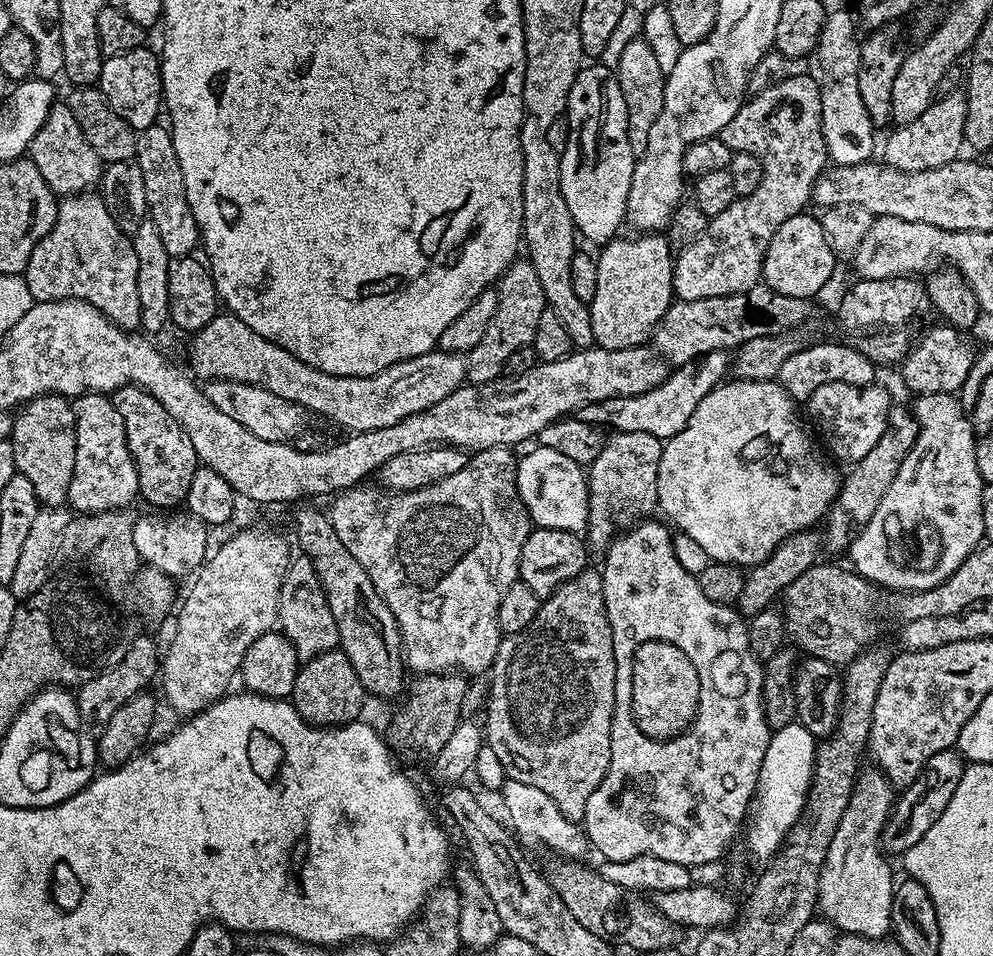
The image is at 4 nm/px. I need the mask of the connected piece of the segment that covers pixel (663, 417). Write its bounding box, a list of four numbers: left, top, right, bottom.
[578,352,729,442]

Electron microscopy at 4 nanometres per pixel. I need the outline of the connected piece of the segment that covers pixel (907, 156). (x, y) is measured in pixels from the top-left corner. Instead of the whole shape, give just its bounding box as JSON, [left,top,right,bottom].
[883,91,968,172]

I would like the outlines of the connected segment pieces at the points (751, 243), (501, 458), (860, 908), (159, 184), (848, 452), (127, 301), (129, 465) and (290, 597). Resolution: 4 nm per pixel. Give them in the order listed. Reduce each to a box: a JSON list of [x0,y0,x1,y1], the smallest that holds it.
[[672,74,829,300],[327,447,534,674],[818,766,894,940],[134,122,201,257],[806,382,894,466],[23,191,140,330],[68,392,140,514],[278,554,340,662]]

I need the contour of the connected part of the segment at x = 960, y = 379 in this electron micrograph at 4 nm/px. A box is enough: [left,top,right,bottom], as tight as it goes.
[898,322,977,394]

